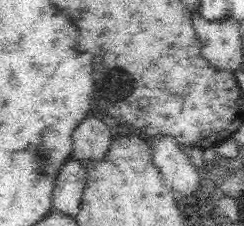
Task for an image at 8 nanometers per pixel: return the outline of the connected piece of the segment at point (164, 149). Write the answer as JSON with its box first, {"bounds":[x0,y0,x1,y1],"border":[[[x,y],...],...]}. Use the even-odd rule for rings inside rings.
{"bounds":[149,137,202,196],"border":[[[174,137],[149,139],[154,165],[162,173],[163,179],[176,192],[190,196],[198,192],[202,185],[198,169],[182,151],[182,146]]]}

